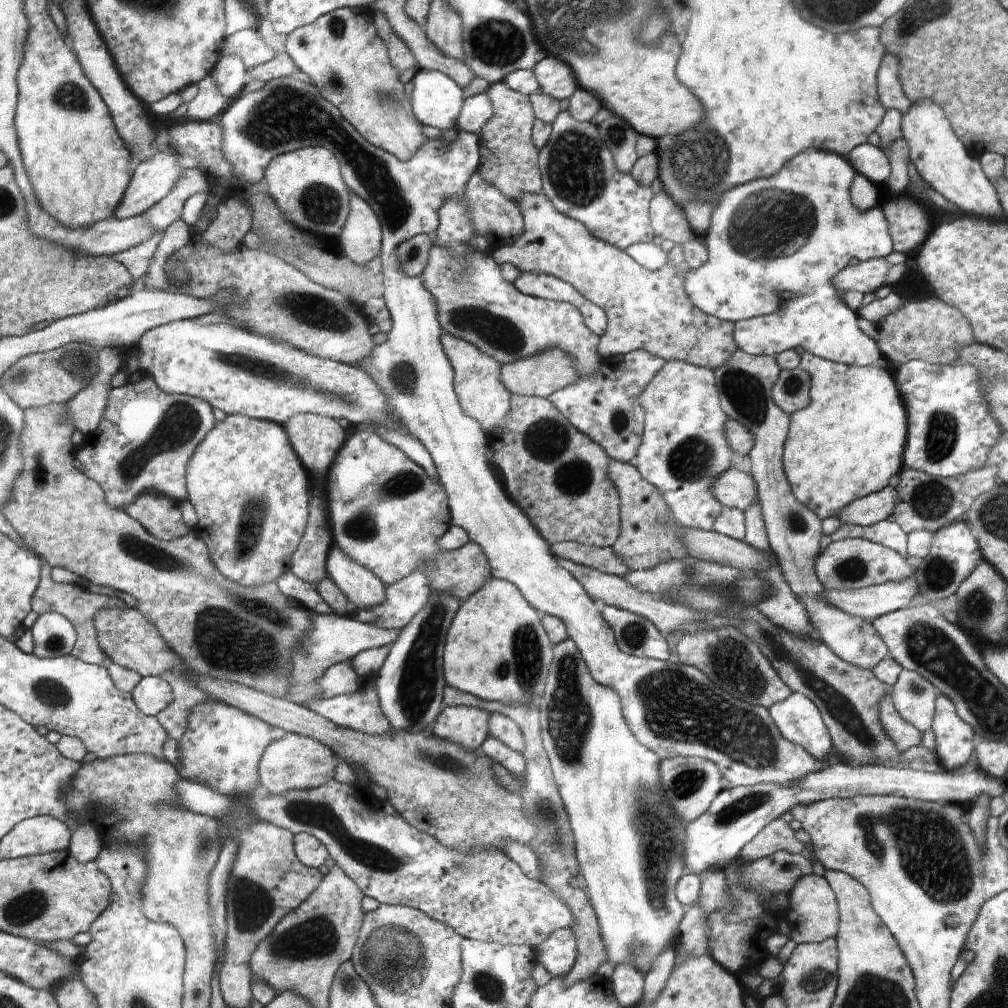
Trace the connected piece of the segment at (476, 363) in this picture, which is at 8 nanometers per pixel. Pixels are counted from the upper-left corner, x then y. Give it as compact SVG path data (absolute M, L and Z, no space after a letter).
M444 333L444 348L448 348L448 356L452 356L452 364L456 364L456 392L460 404L469 415L476 417L489 434L501 427L511 410L511 393L502 381L502 364L496 357L481 351L476 345Z

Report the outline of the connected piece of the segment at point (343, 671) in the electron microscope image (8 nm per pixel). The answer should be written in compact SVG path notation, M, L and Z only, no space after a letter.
M351 659L333 665L321 679L319 685L323 690L323 698L329 699L338 695L349 695L359 688L356 685L357 675L352 668Z

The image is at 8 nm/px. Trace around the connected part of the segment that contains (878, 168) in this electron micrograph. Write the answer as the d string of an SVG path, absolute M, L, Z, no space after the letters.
M870 143L856 147L846 159L855 167L856 172L874 184L886 184L891 175L891 166L885 152Z

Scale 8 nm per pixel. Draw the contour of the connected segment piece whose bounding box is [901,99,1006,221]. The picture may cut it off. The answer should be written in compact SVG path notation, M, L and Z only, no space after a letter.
M920 99L901 116L902 137L909 144L909 160L914 164L918 174L938 194L956 204L962 212L989 218L991 221L1002 221L1006 214L993 184L986 178L980 167L979 159L971 156L963 142L955 135L950 121L943 108L932 99Z

